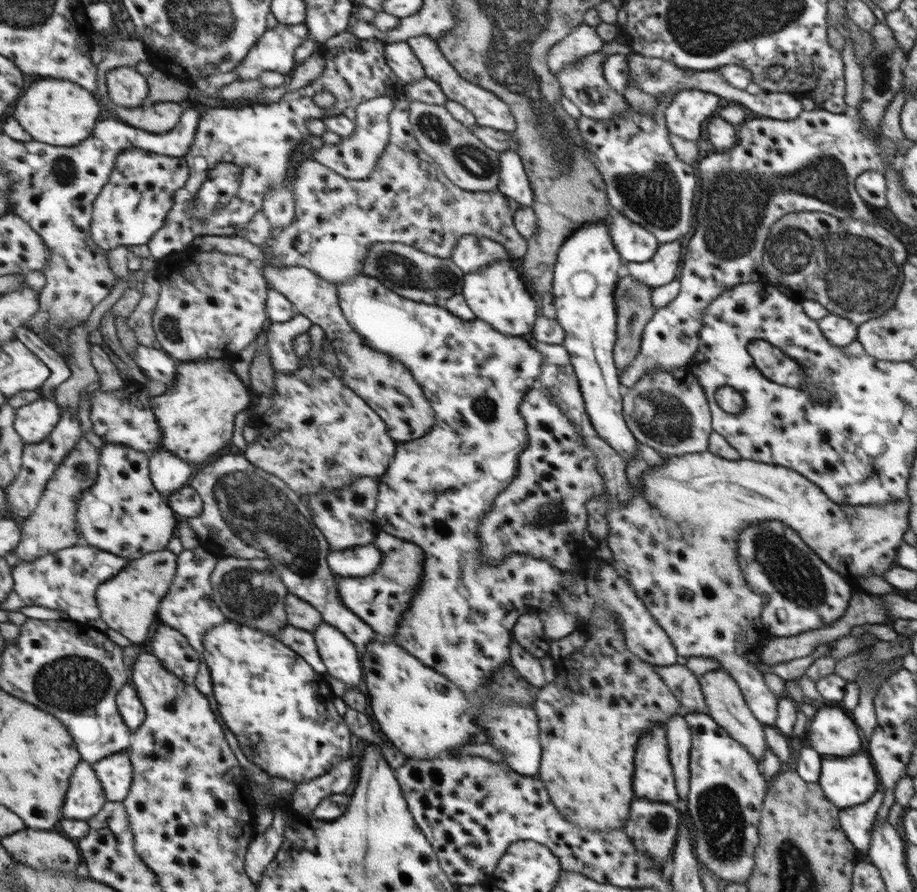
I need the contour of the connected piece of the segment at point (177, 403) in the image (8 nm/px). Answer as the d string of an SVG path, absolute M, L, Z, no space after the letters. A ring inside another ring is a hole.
M206 360L206 362L181 362L177 381L169 386L167 392L150 399L152 408L162 424L164 441L160 448L172 450L182 460L190 464L202 464L208 462L216 452L226 448L232 443L234 432L236 432L236 416L242 414L243 410L253 407L250 388L246 387L242 378L236 374L233 363L230 360Z

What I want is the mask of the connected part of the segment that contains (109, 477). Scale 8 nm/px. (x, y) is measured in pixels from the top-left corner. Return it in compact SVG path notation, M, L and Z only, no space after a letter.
M124 443L105 444L101 451L101 475L98 483L85 493L79 504L79 532L88 546L105 549L130 560L139 560L154 552L169 549L169 544L178 534L178 516L169 499L154 485L151 457L152 454Z

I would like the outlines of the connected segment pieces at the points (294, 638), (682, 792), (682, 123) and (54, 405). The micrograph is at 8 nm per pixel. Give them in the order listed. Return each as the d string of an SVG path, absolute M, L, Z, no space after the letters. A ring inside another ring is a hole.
M290 625L275 636L285 641L286 644L290 645L290 648L294 648L294 650L308 660L319 673L322 675L326 672L328 673L328 665L324 662L324 658L322 658L314 632Z
M683 710L669 719L665 724L666 740L668 740L668 758L676 780L676 792L682 800L686 799L690 790L690 757L692 748L692 732Z
M684 89L675 94L672 105L665 110L665 121L669 132L683 140L698 141L702 134L702 122L712 116L720 98L711 92Z
M44 397L17 409L17 429L28 446L50 438L62 422L63 410L55 398Z

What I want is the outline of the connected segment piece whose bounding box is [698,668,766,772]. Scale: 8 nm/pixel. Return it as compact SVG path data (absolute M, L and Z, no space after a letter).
M720 668L708 671L698 676L698 682L701 686L708 713L714 720L718 720L718 724L722 724L722 728L728 729L734 740L738 740L744 744L746 748L753 754L754 760L758 760L760 770L762 772L762 756L766 752L766 738L764 738L764 730L760 721L753 715L753 711L746 704L744 692L740 685L730 676L726 670Z

